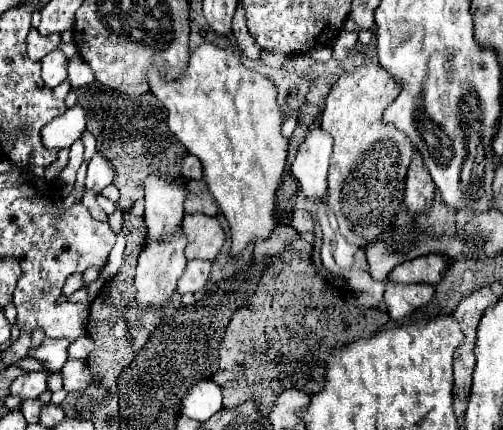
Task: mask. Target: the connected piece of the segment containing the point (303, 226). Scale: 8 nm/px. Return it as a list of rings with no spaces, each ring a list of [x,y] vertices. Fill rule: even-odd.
[[[297,210],[293,214],[293,220],[291,220],[291,226],[297,230],[297,232],[311,232],[315,230],[315,222],[313,222],[313,216],[307,212],[307,210]]]

